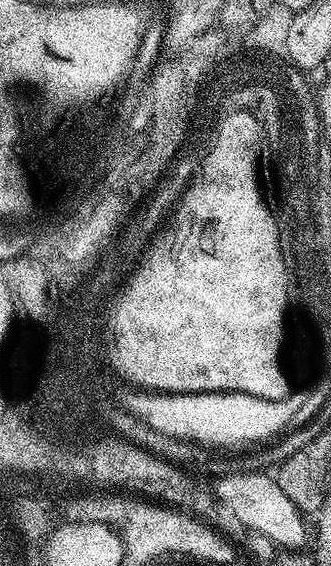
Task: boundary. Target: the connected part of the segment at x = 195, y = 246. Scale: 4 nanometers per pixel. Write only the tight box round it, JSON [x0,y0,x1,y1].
[111,111,291,400]

